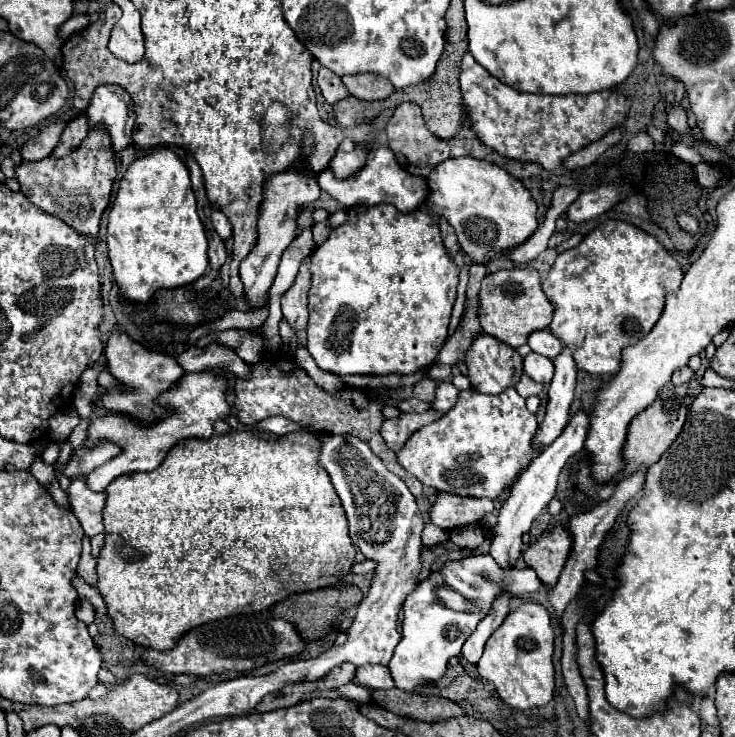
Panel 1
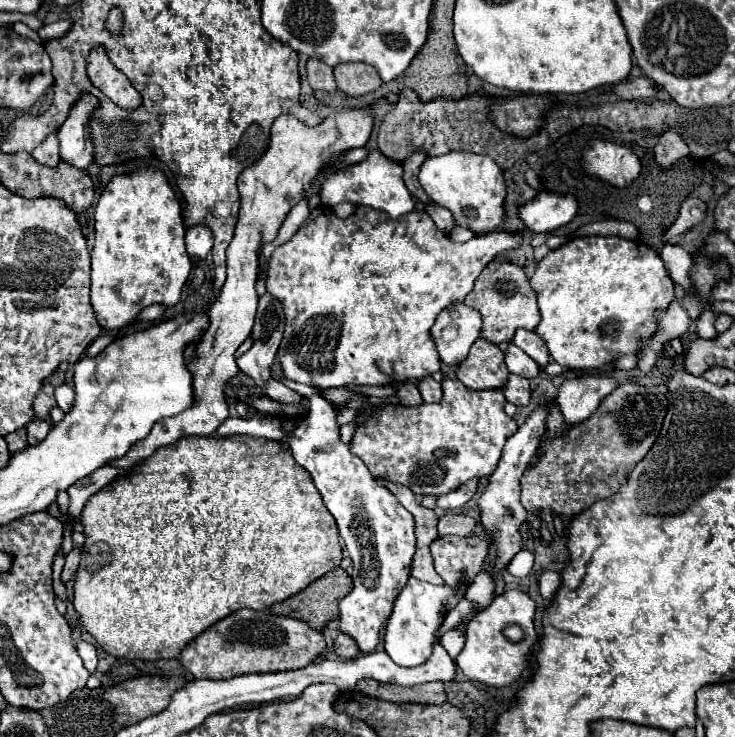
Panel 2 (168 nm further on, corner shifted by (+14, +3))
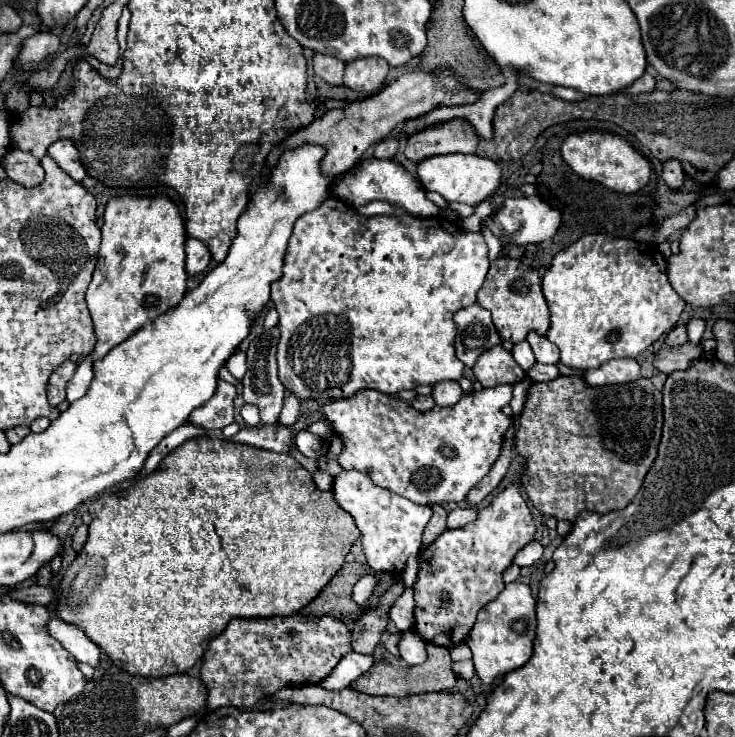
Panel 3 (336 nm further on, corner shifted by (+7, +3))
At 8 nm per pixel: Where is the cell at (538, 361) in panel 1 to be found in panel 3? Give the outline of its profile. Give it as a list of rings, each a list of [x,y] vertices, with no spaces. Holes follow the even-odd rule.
[[[526,340],[514,344],[514,348],[512,348],[512,356],[516,358],[516,362],[518,362],[524,370],[532,368],[534,362],[536,362],[536,358],[534,358],[534,354],[532,354],[532,348],[530,348],[530,344],[528,344]]]

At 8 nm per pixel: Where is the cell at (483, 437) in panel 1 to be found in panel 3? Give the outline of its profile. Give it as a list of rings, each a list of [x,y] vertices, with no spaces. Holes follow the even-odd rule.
[[[512,384],[492,386],[476,390],[472,394],[462,394],[460,402],[442,408],[434,406],[428,412],[418,412],[410,402],[380,394],[376,390],[360,390],[350,398],[334,400],[330,404],[318,406],[318,414],[330,424],[332,432],[340,436],[344,448],[338,454],[338,464],[344,470],[358,470],[372,478],[376,486],[388,488],[416,504],[444,504],[444,502],[462,502],[470,488],[474,488],[492,468],[500,456],[504,432],[510,426],[510,418],[502,414],[502,408],[512,400]]]

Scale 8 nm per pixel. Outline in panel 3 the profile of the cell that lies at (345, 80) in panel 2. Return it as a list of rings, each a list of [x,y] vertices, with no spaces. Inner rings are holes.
[[[376,56],[352,60],[346,64],[344,84],[356,92],[376,94],[378,90],[382,90],[388,70],[390,70],[388,62],[380,60]]]

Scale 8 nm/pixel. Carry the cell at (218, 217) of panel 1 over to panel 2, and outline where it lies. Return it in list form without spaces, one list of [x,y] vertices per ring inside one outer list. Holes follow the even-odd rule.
[[[195,224],[193,228],[187,228],[185,246],[189,256],[197,256],[203,260],[213,248],[213,234],[203,224]]]

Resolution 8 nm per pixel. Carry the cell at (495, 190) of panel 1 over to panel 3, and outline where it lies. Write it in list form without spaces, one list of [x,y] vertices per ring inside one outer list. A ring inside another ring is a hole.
[[[442,154],[424,158],[416,164],[418,178],[426,190],[434,190],[448,202],[462,202],[462,204],[478,204],[484,198],[492,196],[500,186],[500,166],[488,158],[480,158],[476,154]]]

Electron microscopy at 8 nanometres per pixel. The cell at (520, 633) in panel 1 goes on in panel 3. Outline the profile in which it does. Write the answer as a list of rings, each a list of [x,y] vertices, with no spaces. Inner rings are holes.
[[[522,582],[506,584],[506,588],[500,592],[500,596],[496,596],[484,608],[480,608],[476,624],[474,624],[466,644],[470,646],[470,650],[474,654],[472,660],[476,666],[476,674],[480,676],[480,680],[484,684],[492,684],[494,678],[504,676],[506,672],[524,666],[526,660],[532,656],[532,642],[536,636],[534,634],[534,630],[536,630],[534,608],[536,608],[536,600],[530,594],[530,586],[526,586]],[[516,622],[524,624],[522,632],[518,632],[514,628]]]

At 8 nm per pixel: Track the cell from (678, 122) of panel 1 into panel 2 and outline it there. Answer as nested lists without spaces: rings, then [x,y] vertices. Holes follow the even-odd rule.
[[[669,128],[655,146],[655,160],[663,168],[669,168],[671,164],[675,164],[675,160],[679,160],[687,154],[689,154],[689,148],[687,148],[681,132],[677,132],[673,128]]]

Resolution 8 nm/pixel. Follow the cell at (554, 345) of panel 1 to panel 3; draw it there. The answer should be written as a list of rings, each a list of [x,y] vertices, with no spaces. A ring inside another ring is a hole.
[[[530,332],[526,340],[530,342],[538,362],[542,362],[542,364],[558,364],[560,362],[558,348],[546,336],[538,336],[536,332]]]

